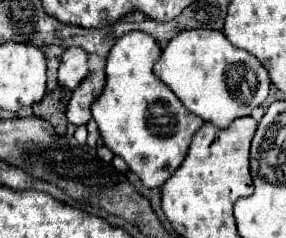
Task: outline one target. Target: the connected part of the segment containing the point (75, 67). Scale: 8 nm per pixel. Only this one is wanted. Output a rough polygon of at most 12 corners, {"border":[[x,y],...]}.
{"border":[[67,48],[59,64],[59,84],[75,88],[87,76],[87,52]]}

